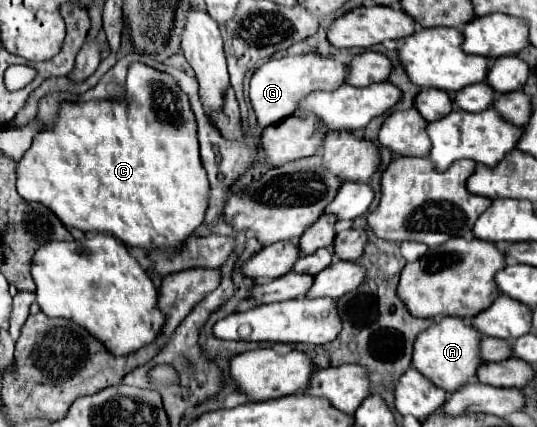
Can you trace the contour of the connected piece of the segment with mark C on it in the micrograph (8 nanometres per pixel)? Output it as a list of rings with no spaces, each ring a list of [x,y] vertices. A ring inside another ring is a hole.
[[[135,63],[129,67],[127,75],[127,101],[117,103],[117,101],[89,101],[89,103],[61,103],[59,109],[59,121],[55,125],[49,125],[43,133],[39,133],[33,139],[31,149],[21,157],[17,163],[17,191],[23,199],[27,201],[37,201],[49,207],[67,227],[79,229],[79,231],[99,231],[99,233],[109,233],[117,239],[121,239],[125,245],[139,247],[145,253],[151,251],[179,251],[183,243],[195,233],[195,229],[203,223],[207,203],[209,203],[209,181],[207,173],[201,165],[199,157],[199,143],[197,143],[197,129],[195,129],[195,117],[191,113],[187,95],[179,91],[175,85],[173,77],[159,73],[143,63]]]

